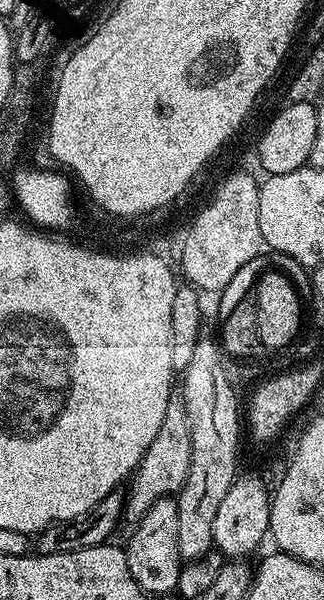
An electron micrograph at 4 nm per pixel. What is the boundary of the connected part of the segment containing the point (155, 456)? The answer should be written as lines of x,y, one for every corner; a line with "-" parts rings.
180,397
170,398
167,413
163,413
163,425
159,425
159,433
155,433
155,441
141,457
141,464
131,476
129,491
125,495
124,518
136,521
155,505
157,499
176,496
185,484
187,469
191,465
191,429
185,412
185,402

